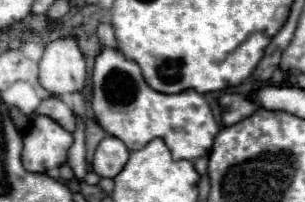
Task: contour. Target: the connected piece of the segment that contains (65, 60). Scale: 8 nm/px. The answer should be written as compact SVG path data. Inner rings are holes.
M60 38L44 48L40 60L40 84L54 96L82 92L86 84L86 64L72 38Z

